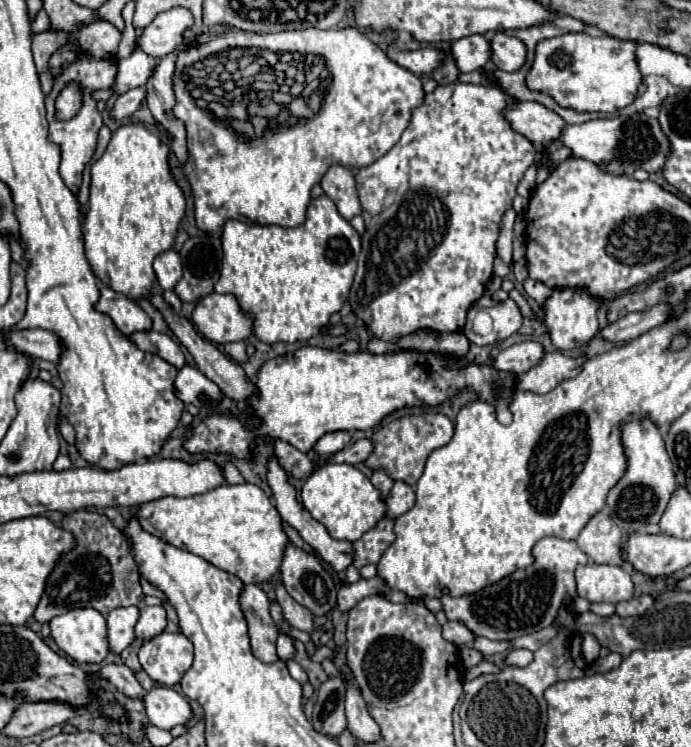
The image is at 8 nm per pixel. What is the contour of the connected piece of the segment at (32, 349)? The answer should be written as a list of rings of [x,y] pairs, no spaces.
[[[24,329],[24,331],[12,331],[6,339],[6,343],[14,345],[20,353],[28,353],[34,359],[46,359],[46,361],[60,361],[60,355],[64,351],[62,341],[56,333],[46,329]]]

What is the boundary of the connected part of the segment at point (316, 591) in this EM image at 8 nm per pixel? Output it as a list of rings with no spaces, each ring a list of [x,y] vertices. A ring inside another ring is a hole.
[[[288,545],[280,569],[286,591],[312,615],[326,615],[336,605],[336,585],[318,557]]]

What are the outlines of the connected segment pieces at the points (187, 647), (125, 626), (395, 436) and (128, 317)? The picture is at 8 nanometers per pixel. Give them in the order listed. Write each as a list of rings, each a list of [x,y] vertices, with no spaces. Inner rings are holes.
[[[160,633],[138,653],[144,671],[162,685],[176,685],[194,661],[192,643],[182,633]]]
[[[118,607],[108,613],[108,641],[114,653],[122,653],[136,637],[134,625],[138,621],[138,607]]]
[[[422,413],[422,415],[408,415],[402,419],[394,419],[372,435],[374,451],[368,457],[366,465],[370,469],[384,469],[394,481],[400,479],[414,485],[424,471],[428,455],[434,449],[448,445],[452,435],[454,435],[454,423],[442,413]]]
[[[98,283],[98,287],[100,287],[100,299],[96,301],[94,307],[96,311],[108,315],[120,333],[130,335],[132,331],[146,331],[152,327],[152,319],[134,301],[112,291],[104,283]]]

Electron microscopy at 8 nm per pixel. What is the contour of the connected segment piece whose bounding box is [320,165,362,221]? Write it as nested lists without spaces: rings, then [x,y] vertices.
[[[334,165],[328,169],[328,173],[322,177],[322,189],[324,193],[336,203],[338,213],[350,221],[352,217],[360,215],[360,201],[358,201],[358,193],[356,193],[356,183],[354,183],[354,175],[348,167],[340,167]]]

